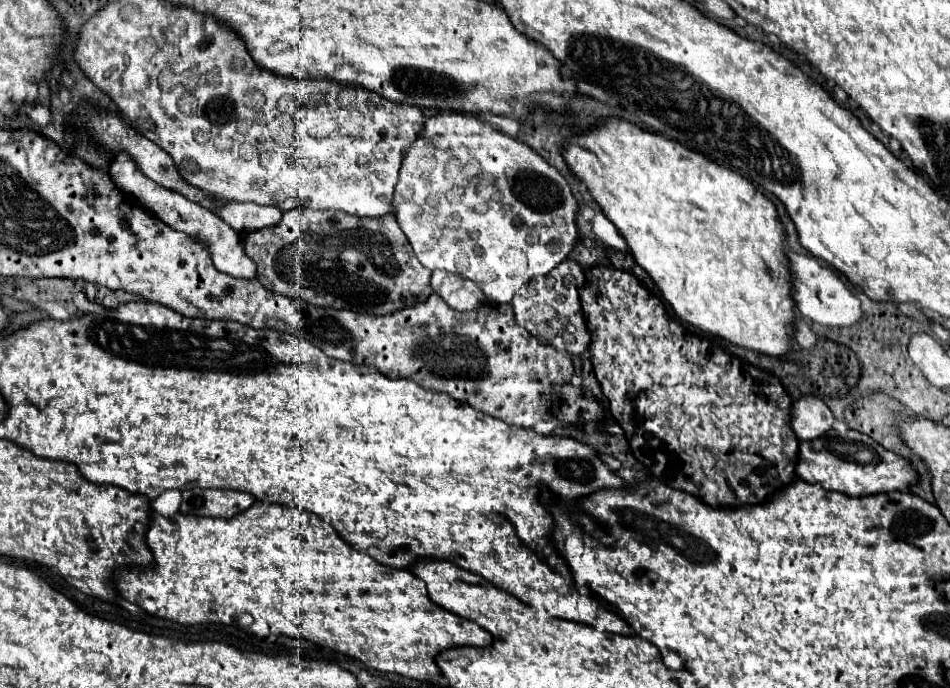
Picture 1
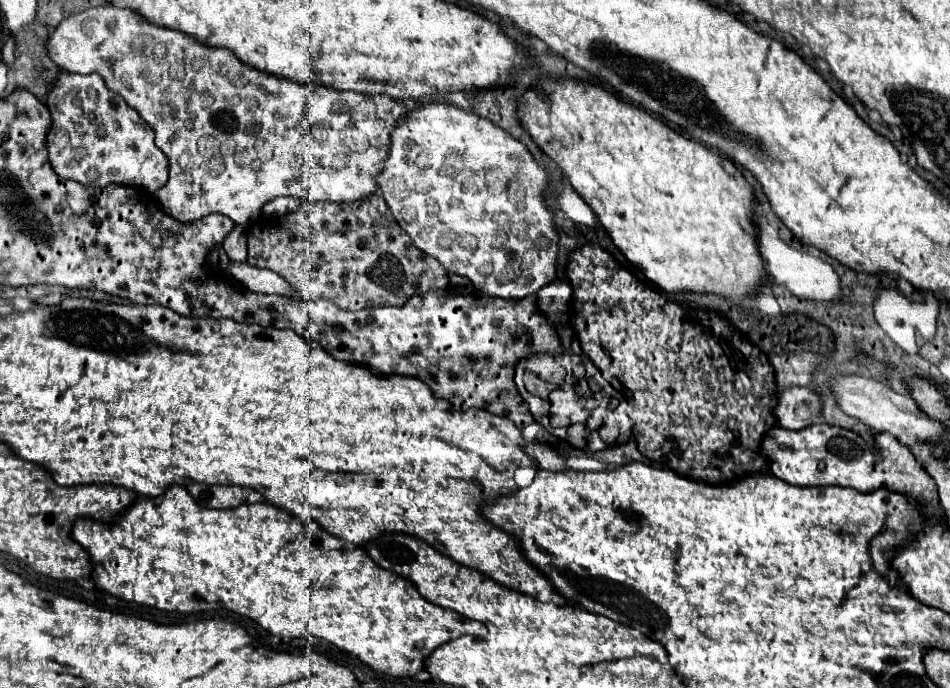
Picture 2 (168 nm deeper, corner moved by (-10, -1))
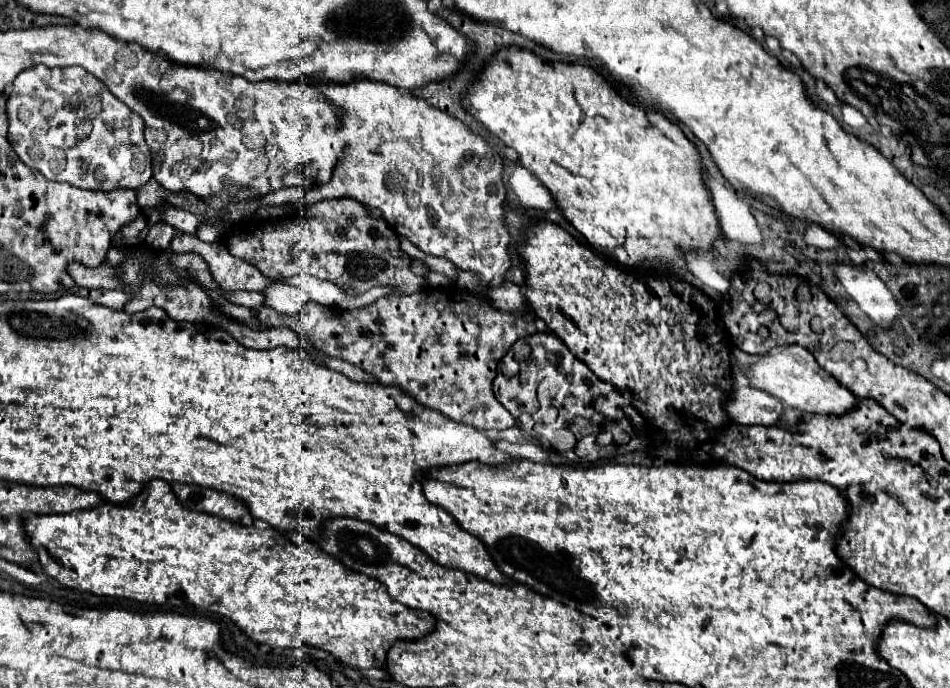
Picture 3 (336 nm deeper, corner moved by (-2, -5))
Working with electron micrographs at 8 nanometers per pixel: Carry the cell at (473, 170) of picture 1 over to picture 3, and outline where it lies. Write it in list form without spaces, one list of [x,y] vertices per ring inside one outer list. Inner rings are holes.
[[[308,76],[296,82],[316,88],[328,104],[338,110],[340,124],[336,136],[344,138],[348,144],[348,152],[344,152],[336,164],[330,182],[308,190],[304,198],[308,206],[330,198],[354,198],[364,206],[376,206],[388,226],[422,252],[446,258],[462,270],[480,274],[484,290],[504,282],[504,274],[510,268],[510,234],[504,224],[502,208],[506,200],[506,184],[502,180],[504,164],[482,136],[470,132],[458,118],[390,84],[372,84],[372,80],[360,80],[360,84],[320,84]]]

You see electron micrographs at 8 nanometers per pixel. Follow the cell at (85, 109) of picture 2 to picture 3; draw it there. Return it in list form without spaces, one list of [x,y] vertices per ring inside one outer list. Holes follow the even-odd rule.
[[[26,68],[6,88],[6,96],[8,142],[26,166],[42,172],[48,180],[68,182],[76,188],[108,192],[116,188],[136,190],[152,178],[150,148],[144,140],[144,120],[134,114],[124,102],[120,102],[100,80],[96,80],[84,68]]]

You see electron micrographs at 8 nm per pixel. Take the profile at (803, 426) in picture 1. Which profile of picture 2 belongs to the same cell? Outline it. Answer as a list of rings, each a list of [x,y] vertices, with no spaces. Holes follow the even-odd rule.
[[[788,388],[788,390],[780,390],[778,398],[780,398],[780,402],[778,402],[774,414],[776,414],[778,424],[782,428],[804,430],[804,428],[820,422],[820,418],[822,418],[822,398],[816,392],[812,392],[808,388]]]

